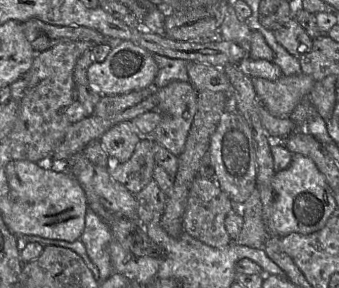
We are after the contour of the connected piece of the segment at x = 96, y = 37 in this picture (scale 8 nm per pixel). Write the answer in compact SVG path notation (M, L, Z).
M30 18L22 24L25 37L36 53L64 42L88 41L96 45L108 42L104 34L84 26L55 26L37 18Z

